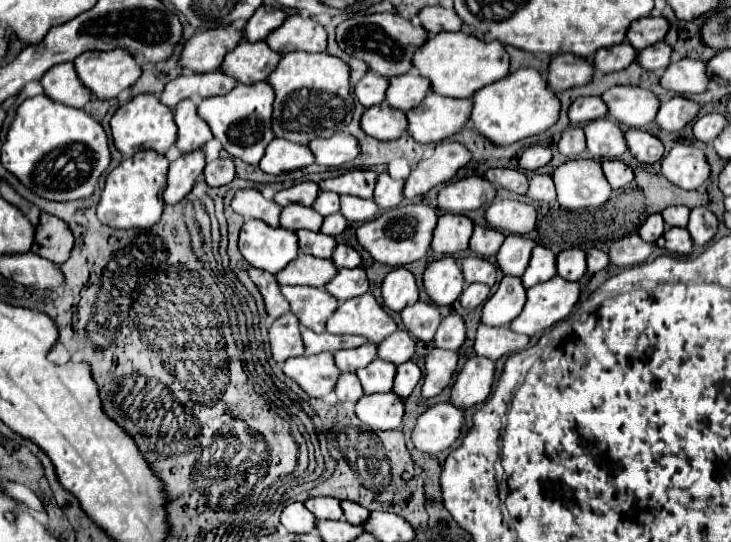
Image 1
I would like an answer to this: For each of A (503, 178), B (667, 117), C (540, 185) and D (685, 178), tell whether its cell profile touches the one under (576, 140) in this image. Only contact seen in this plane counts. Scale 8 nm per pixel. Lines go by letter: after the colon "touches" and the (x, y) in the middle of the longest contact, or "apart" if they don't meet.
A: apart
B: apart
C: apart
D: apart

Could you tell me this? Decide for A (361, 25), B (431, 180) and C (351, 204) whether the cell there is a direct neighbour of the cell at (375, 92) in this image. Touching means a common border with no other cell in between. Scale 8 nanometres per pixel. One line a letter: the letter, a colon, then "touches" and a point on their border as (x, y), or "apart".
A: touches (378, 74)
B: apart
C: apart

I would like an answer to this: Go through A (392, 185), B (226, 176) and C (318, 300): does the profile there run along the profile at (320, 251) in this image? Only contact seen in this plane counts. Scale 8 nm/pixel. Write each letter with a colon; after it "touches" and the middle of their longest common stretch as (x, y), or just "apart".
A: apart
B: apart
C: apart

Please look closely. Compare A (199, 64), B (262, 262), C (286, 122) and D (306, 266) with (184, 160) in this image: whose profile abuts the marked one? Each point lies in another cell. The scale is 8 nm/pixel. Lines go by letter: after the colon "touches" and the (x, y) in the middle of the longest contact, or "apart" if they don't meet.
A: apart
B: apart
C: apart
D: apart

